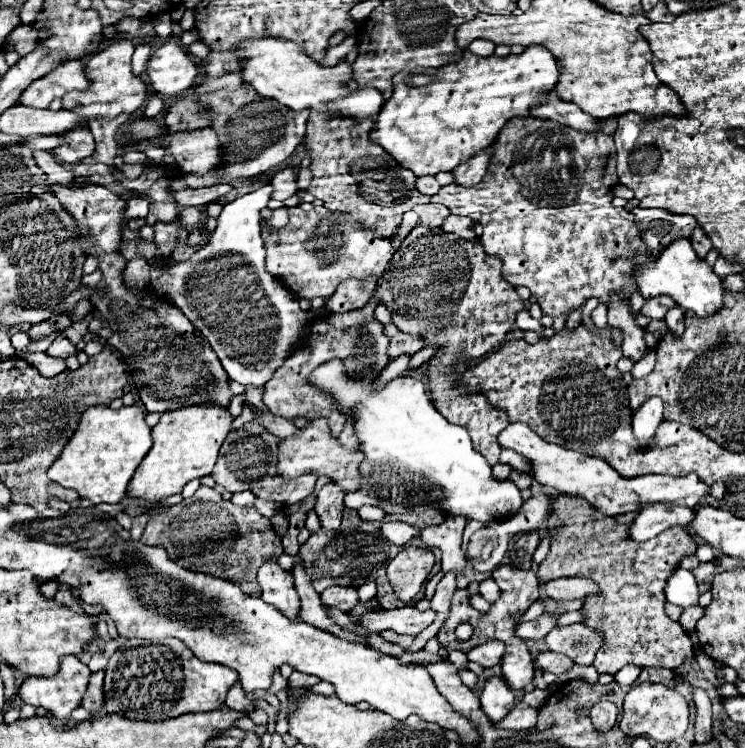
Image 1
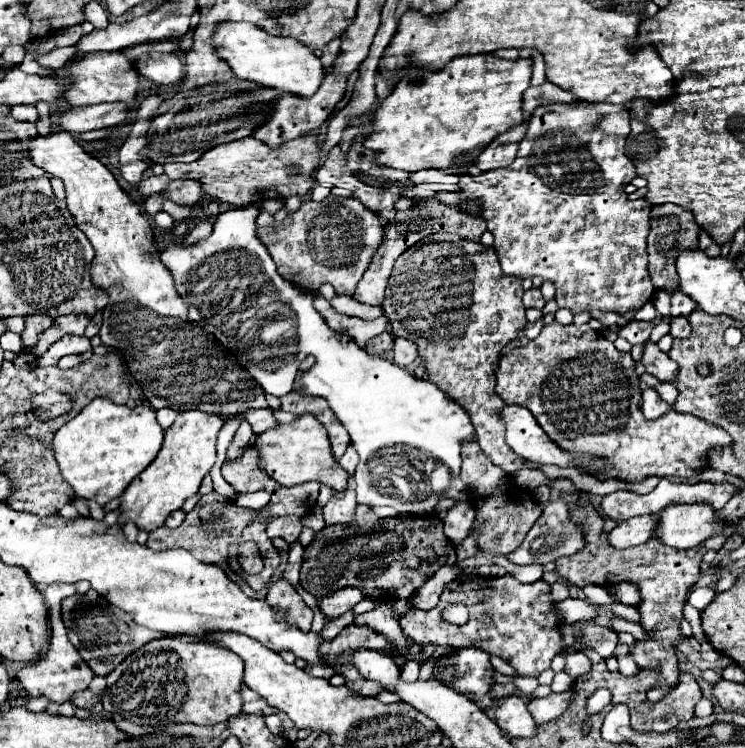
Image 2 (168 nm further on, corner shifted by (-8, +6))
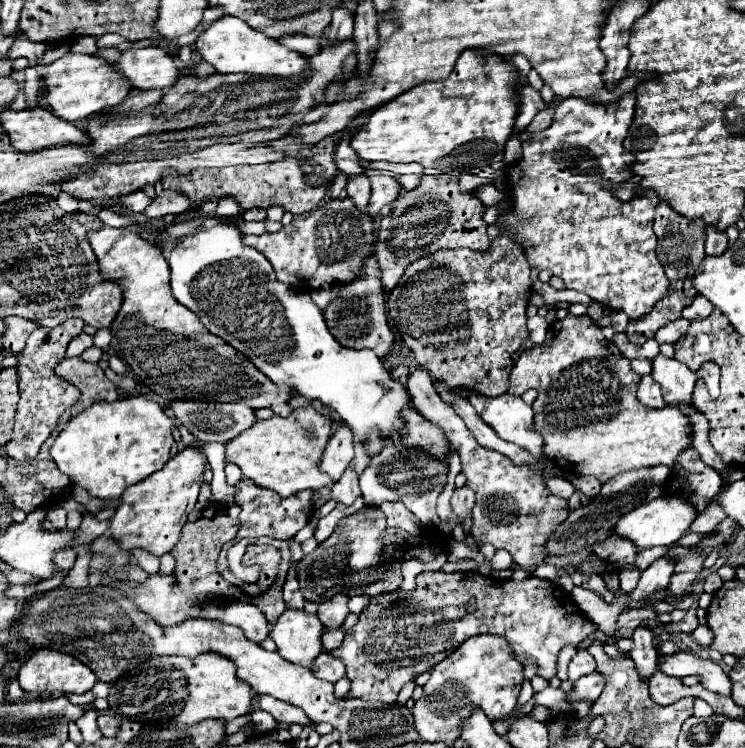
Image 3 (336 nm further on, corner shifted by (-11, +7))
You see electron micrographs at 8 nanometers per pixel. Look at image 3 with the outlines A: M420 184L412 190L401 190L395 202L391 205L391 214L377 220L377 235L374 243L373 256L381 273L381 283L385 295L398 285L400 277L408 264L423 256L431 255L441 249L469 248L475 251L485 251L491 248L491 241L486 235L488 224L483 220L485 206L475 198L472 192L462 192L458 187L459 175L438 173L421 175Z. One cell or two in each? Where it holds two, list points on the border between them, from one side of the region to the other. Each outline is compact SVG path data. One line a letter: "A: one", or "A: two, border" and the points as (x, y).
A: one

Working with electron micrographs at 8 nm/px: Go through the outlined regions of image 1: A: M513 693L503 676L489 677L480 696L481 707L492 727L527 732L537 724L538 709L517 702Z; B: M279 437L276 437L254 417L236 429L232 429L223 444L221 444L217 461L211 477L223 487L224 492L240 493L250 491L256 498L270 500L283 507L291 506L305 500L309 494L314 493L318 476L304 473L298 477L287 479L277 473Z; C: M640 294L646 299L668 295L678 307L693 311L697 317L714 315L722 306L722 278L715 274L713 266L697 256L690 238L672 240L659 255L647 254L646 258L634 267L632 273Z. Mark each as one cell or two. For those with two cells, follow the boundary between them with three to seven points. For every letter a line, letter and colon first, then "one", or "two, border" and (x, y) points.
A: two, border (516, 701), (502, 718), (492, 722)
B: one
C: one

